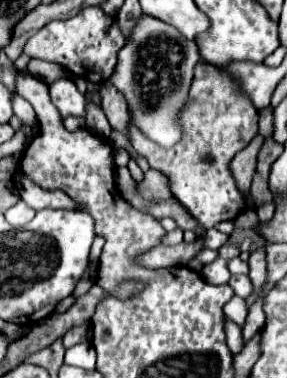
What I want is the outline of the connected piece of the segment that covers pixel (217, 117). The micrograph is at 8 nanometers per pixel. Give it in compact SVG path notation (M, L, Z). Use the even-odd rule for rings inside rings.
M196 63L192 83L192 107L184 111L184 139L172 149L164 149L140 135L138 127L128 123L128 137L132 147L144 155L154 169L162 169L170 177L172 193L190 211L190 215L204 227L210 229L220 221L234 221L246 211L244 195L232 179L230 161L242 151L258 133L258 113L252 109L248 99L238 95L232 87L234 81L220 73L210 63Z

